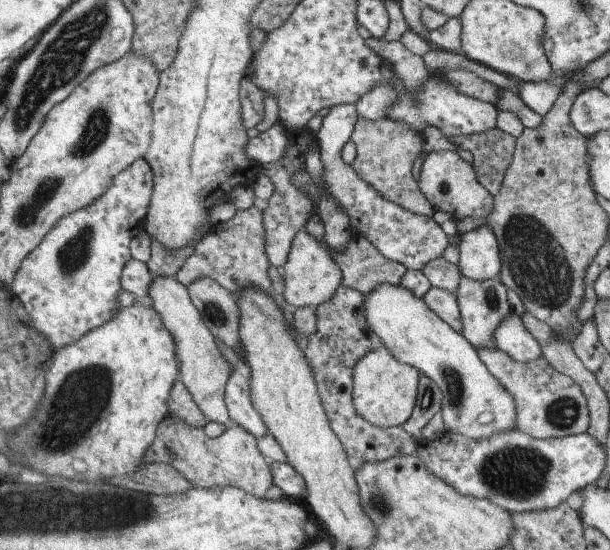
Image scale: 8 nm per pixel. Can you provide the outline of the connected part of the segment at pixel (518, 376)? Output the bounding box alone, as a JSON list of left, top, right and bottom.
[476,347,589,439]

